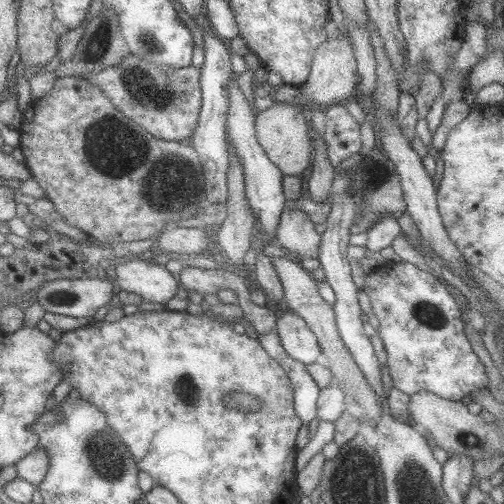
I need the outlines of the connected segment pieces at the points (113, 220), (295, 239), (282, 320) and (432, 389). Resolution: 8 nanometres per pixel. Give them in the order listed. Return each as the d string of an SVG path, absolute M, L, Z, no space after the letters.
M64 76L57 78L51 92L45 97L33 99L32 105L28 107L28 111L23 113L22 124L18 129L20 134L19 147L22 148L22 153L25 157L25 166L30 170L30 173L35 177L39 186L44 190L45 198L48 198L55 204L58 214L65 218L65 221L72 226L79 227L80 230L96 238L110 250L113 244L120 242L134 242L146 240L148 238L159 238L159 232L163 232L163 228L171 222L180 222L188 220L196 215L200 209L203 209L207 204L204 188L206 180L204 178L202 164L196 154L196 150L192 148L189 141L166 141L160 138L151 136L146 132L146 129L140 127L132 119L122 115L112 101L102 92L99 86L96 86L86 78L81 76Z
M285 208L275 232L279 247L304 259L318 259L321 234L314 229L314 222L303 211Z
M283 308L276 319L275 330L292 358L305 365L317 362L320 356L317 336L298 313Z
M405 261L398 263L383 263L367 275L364 290L368 293L371 300L371 305L373 306L373 311L380 322L379 334L385 343L385 350L387 352L387 361L385 363L388 365L388 370L390 370L390 376L392 378L392 382L394 383L393 388L398 389L402 393L406 393L406 395L409 395L410 397L418 393L428 392L436 394L437 396L445 398L446 400L467 401L468 396L470 393L474 392L474 390L488 387L490 379L485 364L474 352L471 342L467 337L459 301L452 294L450 294L450 291L448 291L448 288L446 288L444 282L441 283L440 279L436 277L434 272L422 270L421 268L414 266L414 264Z

